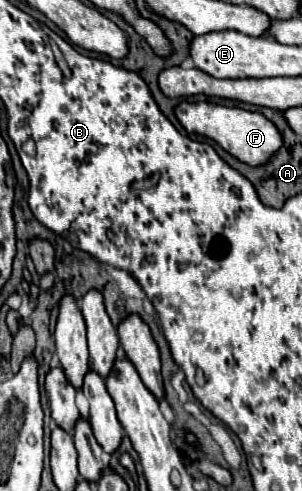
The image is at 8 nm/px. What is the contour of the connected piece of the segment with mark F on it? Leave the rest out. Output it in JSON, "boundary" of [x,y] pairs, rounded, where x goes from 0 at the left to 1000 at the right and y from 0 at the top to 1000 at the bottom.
{"boundary":[[[599,208],[579,220],[579,236],[626,273],[659,273],[659,277],[699,281],[745,310],[758,310],[765,318],[778,318],[785,326],[798,326],[825,338],[864,338],[864,334],[891,330],[891,322],[904,314],[917,314],[917,305],[937,297],[930,269],[864,228],[825,228],[805,220],[725,216],[725,212],[692,212],[692,208],[646,208],[646,212]]]}

